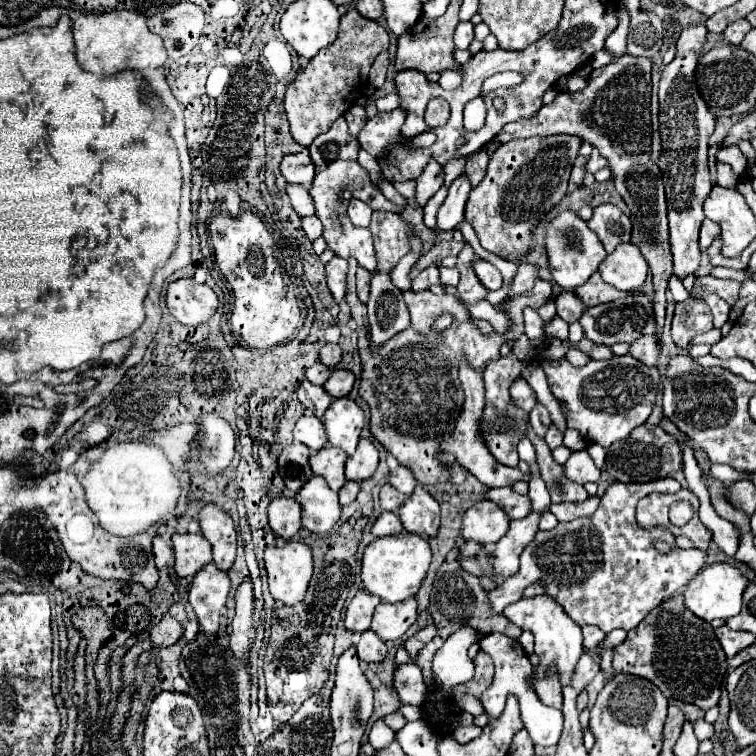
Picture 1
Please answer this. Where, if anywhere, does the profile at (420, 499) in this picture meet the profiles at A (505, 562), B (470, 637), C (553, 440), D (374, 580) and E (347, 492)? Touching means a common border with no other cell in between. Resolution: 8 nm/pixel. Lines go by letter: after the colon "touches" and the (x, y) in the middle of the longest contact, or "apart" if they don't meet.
A: apart
B: apart
C: apart
D: touches (416, 533)
E: apart

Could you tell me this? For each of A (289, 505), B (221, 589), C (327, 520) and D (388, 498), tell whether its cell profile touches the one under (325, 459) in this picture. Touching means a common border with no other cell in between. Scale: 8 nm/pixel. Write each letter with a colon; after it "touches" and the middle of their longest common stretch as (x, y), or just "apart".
A: apart
B: apart
C: touches (327, 483)
D: apart

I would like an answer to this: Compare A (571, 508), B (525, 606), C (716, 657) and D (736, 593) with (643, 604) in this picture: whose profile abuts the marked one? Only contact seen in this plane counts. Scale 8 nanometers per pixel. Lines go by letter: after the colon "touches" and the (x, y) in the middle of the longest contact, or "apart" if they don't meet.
A: touches (583, 516)
B: touches (563, 609)
C: touches (652, 610)
D: touches (693, 578)

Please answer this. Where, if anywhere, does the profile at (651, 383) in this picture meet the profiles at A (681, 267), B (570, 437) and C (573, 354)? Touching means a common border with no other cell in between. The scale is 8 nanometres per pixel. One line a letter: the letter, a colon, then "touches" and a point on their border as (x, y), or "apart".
A: apart
B: touches (578, 431)
C: touches (576, 365)

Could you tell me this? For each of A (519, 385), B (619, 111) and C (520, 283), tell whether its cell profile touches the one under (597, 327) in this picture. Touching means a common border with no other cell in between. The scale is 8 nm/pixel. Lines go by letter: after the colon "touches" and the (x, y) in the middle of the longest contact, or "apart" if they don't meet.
A: apart
B: touches (655, 318)
C: apart

